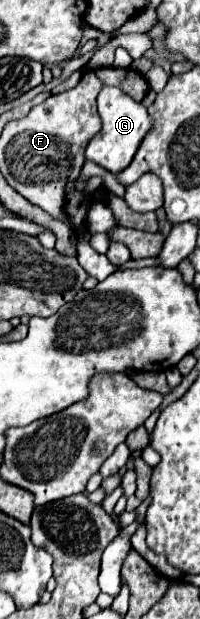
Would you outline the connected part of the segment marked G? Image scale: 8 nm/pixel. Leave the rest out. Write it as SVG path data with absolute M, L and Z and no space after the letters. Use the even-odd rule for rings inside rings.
M105 86L99 92L99 116L103 120L103 128L101 132L89 142L87 146L87 160L103 166L105 170L109 170L111 174L119 174L121 170L125 170L129 166L129 162L133 160L141 140L145 138L145 134L151 130L153 120L147 112L147 108L141 102L135 102L131 96L127 96L123 90L115 88L115 86Z

